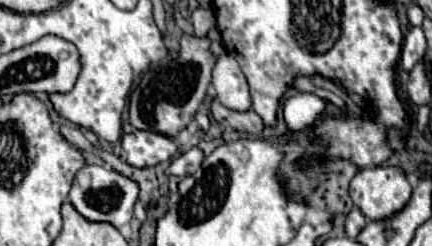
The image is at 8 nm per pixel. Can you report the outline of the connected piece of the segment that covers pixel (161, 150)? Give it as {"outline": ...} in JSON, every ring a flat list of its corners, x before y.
{"outline":[[131,131,123,135,125,161,135,167,153,167,171,159,177,151,177,139,169,135,159,135,157,131]]}

